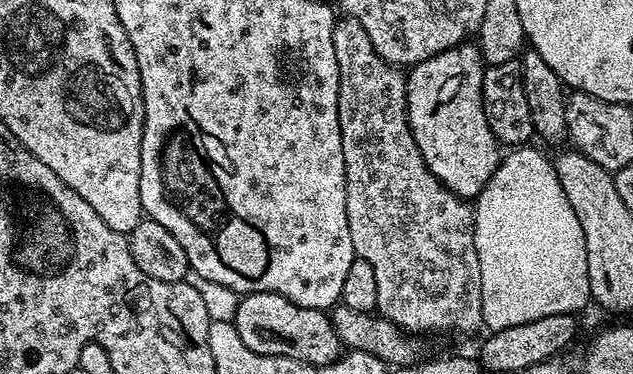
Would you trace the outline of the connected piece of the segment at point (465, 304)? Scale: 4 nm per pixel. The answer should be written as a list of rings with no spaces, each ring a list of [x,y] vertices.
[[[351,18],[337,19],[334,30],[334,54],[338,54],[338,122],[342,134],[342,158],[346,162],[346,218],[350,226],[350,242],[354,242],[357,257],[370,262],[374,269],[374,283],[378,285],[378,302],[376,312],[385,320],[398,325],[401,330],[409,333],[416,332],[476,332],[481,331],[484,319],[482,318],[482,270],[478,250],[474,242],[476,229],[476,213],[473,205],[465,197],[455,196],[450,189],[426,166],[422,158],[422,150],[414,142],[414,134],[408,125],[408,81],[405,73],[397,65],[387,64],[374,50],[366,30],[356,20]]]

